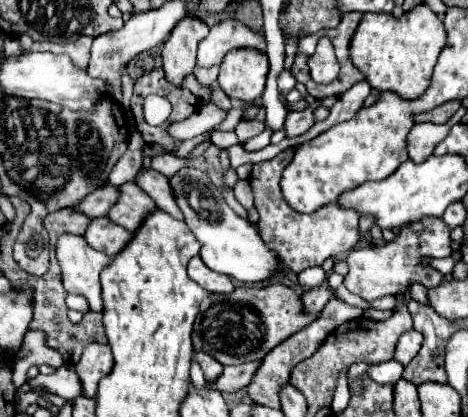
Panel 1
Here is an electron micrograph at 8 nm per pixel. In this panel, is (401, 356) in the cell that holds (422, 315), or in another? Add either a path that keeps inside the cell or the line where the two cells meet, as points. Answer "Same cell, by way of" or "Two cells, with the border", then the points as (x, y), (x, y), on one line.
Two cells, with the border (405, 367), (416, 357), (416, 354), (418, 354), (423, 344), (422, 334), (420, 334), (420, 332), (418, 332), (417, 330), (414, 330), (413, 327)

